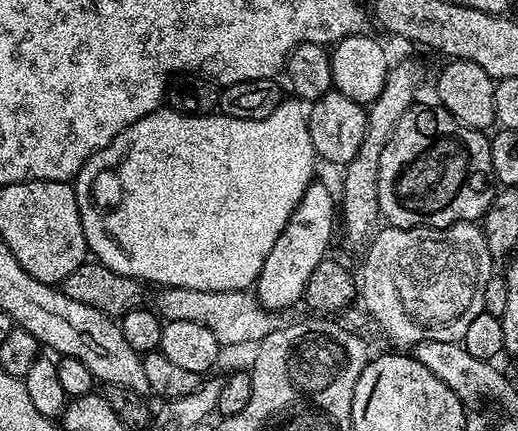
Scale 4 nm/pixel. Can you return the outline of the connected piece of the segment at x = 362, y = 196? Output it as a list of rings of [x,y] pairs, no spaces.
[[[400,62],[397,66],[395,63],[389,69],[386,84],[382,84],[382,92],[378,92],[378,100],[374,100],[372,105],[367,107],[368,127],[362,140],[362,148],[358,148],[358,156],[354,156],[354,160],[350,160],[347,166],[343,167],[344,199],[339,199],[338,206],[342,218],[344,214],[346,234],[356,246],[363,247],[373,237],[374,227],[381,221],[378,204],[378,159],[382,156],[382,148],[386,146],[386,140],[394,132],[398,120],[407,110],[411,110],[417,101],[416,89],[423,78],[424,70],[416,62]]]

